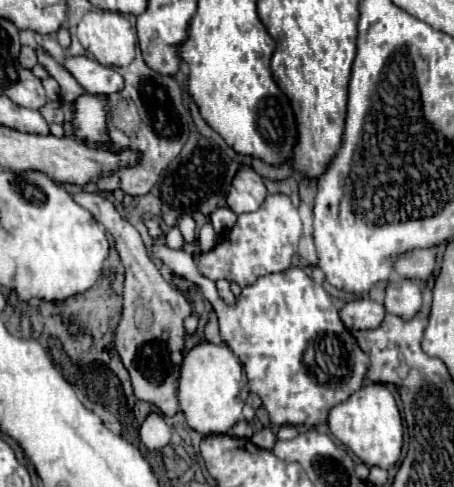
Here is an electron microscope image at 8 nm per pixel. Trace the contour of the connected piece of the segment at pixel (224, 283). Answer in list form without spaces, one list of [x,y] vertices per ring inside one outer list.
[[[216,280],[216,286],[218,286],[220,298],[222,298],[226,304],[236,304],[236,296],[232,294],[228,280]]]

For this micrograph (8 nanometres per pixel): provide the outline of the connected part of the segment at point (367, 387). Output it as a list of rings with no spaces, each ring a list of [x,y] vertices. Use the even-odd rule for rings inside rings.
[[[364,384],[348,400],[334,406],[328,414],[330,432],[350,448],[364,464],[392,468],[402,452],[402,418],[394,396],[384,384]]]

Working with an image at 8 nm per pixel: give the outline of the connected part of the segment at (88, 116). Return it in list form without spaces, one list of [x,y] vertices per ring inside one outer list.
[[[96,94],[80,96],[76,100],[76,114],[74,114],[74,126],[76,136],[86,142],[86,146],[100,146],[108,144],[106,136],[106,98]]]

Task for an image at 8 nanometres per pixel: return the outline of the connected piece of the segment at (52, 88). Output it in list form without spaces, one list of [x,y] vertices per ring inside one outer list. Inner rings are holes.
[[[46,76],[46,78],[42,80],[42,86],[44,86],[44,90],[46,90],[46,94],[48,94],[50,100],[54,100],[54,102],[62,102],[60,86],[58,86],[58,82],[56,82],[52,76]]]

